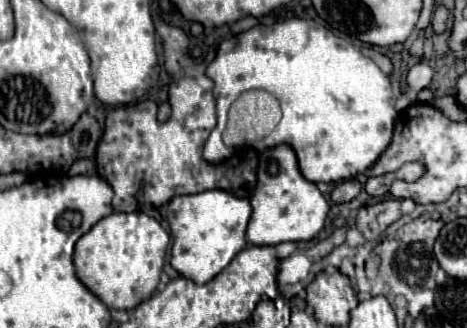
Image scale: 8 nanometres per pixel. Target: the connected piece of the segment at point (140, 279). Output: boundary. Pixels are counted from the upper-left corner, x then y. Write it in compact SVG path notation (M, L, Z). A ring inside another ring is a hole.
M142 211L112 213L76 241L76 275L110 309L130 311L156 291L168 243L170 235L154 217Z

